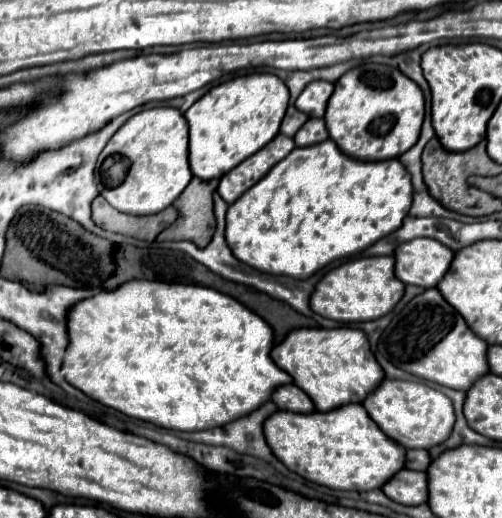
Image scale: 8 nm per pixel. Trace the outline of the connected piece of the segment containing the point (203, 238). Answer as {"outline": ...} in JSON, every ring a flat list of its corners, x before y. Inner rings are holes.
{"outline":[[193,177,185,187,185,193,173,203,179,209,179,219,165,229,157,239,159,241,193,241,197,247,205,247,215,233,215,215,213,215,213,189,217,179,201,181]]}

